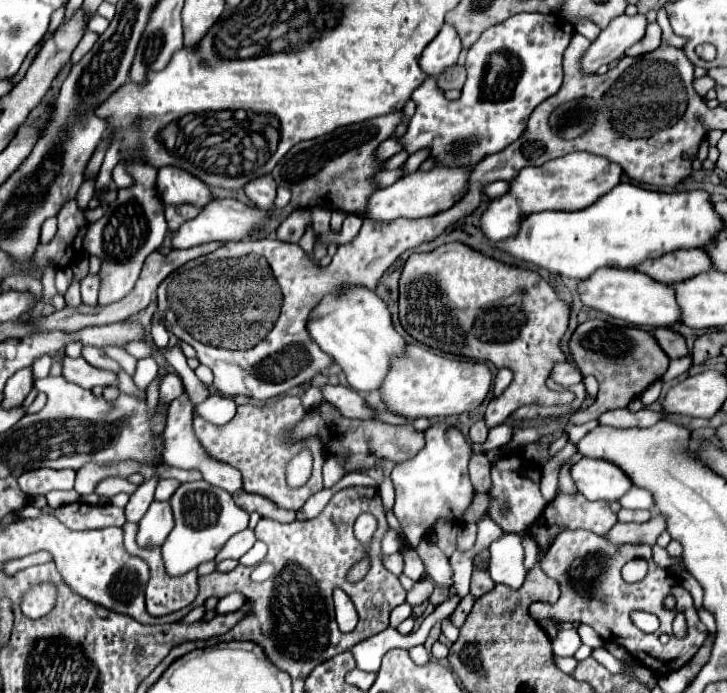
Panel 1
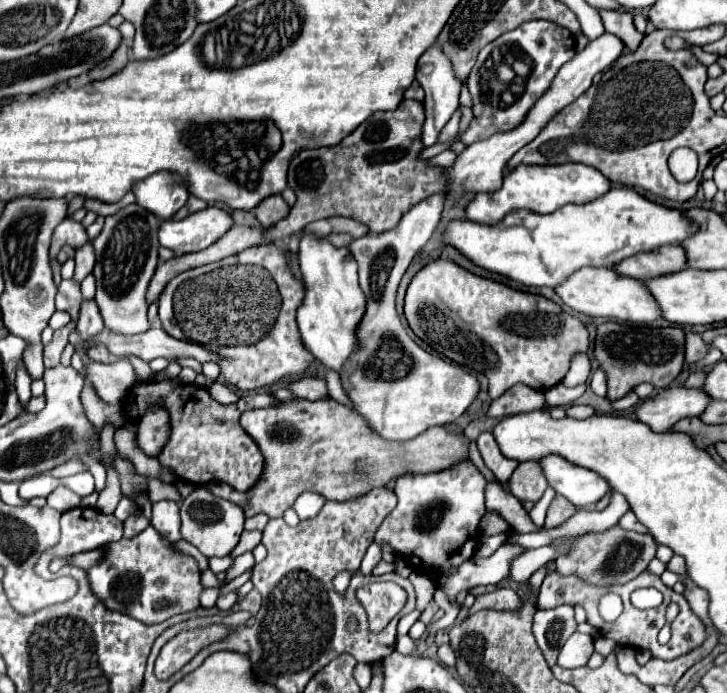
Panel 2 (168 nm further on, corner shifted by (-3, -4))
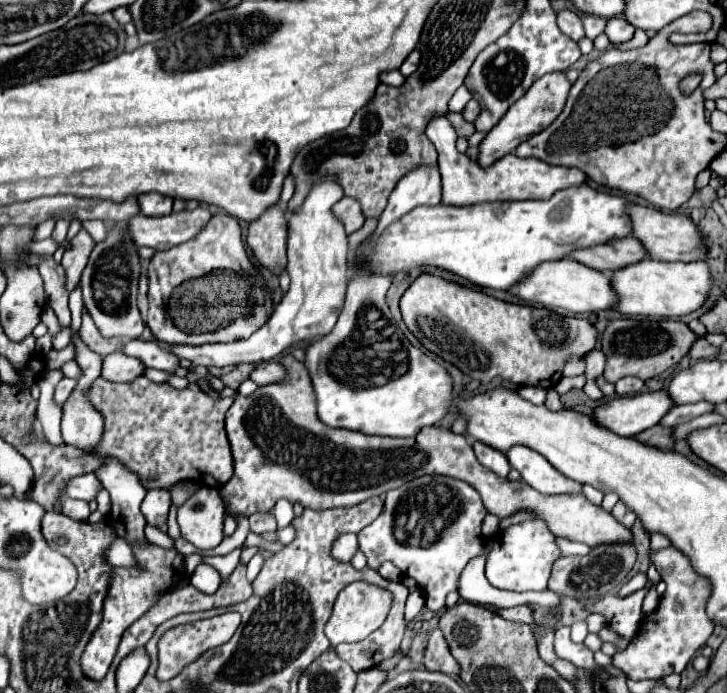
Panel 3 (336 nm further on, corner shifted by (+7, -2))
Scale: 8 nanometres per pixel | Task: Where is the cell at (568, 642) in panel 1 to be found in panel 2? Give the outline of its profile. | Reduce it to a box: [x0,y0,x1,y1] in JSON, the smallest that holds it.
[559,632,593,668]

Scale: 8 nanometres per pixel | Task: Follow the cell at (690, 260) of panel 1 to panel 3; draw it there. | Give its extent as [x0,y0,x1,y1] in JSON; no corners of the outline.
[567,236,647,274]

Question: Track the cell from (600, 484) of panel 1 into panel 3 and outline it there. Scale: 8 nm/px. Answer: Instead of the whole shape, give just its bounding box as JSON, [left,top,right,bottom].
[505,446,581,494]

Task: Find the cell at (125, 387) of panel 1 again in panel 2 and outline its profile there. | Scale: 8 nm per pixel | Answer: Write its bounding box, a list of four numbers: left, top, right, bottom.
[137,402,171,458]

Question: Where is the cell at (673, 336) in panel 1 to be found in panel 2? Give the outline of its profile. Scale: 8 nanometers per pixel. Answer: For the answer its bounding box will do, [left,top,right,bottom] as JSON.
[685,332,707,364]

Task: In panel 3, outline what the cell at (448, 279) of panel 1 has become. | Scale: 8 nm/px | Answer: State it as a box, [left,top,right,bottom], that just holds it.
[401,274,597,388]

